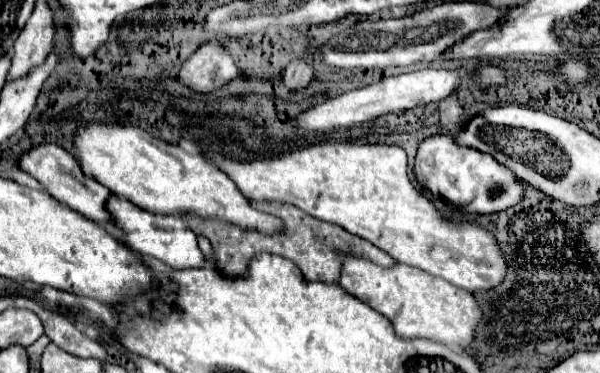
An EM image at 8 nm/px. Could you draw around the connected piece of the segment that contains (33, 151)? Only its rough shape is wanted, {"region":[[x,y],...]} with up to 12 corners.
{"region":[[54,143],[18,155],[18,167],[56,201],[108,223],[110,191]]}

